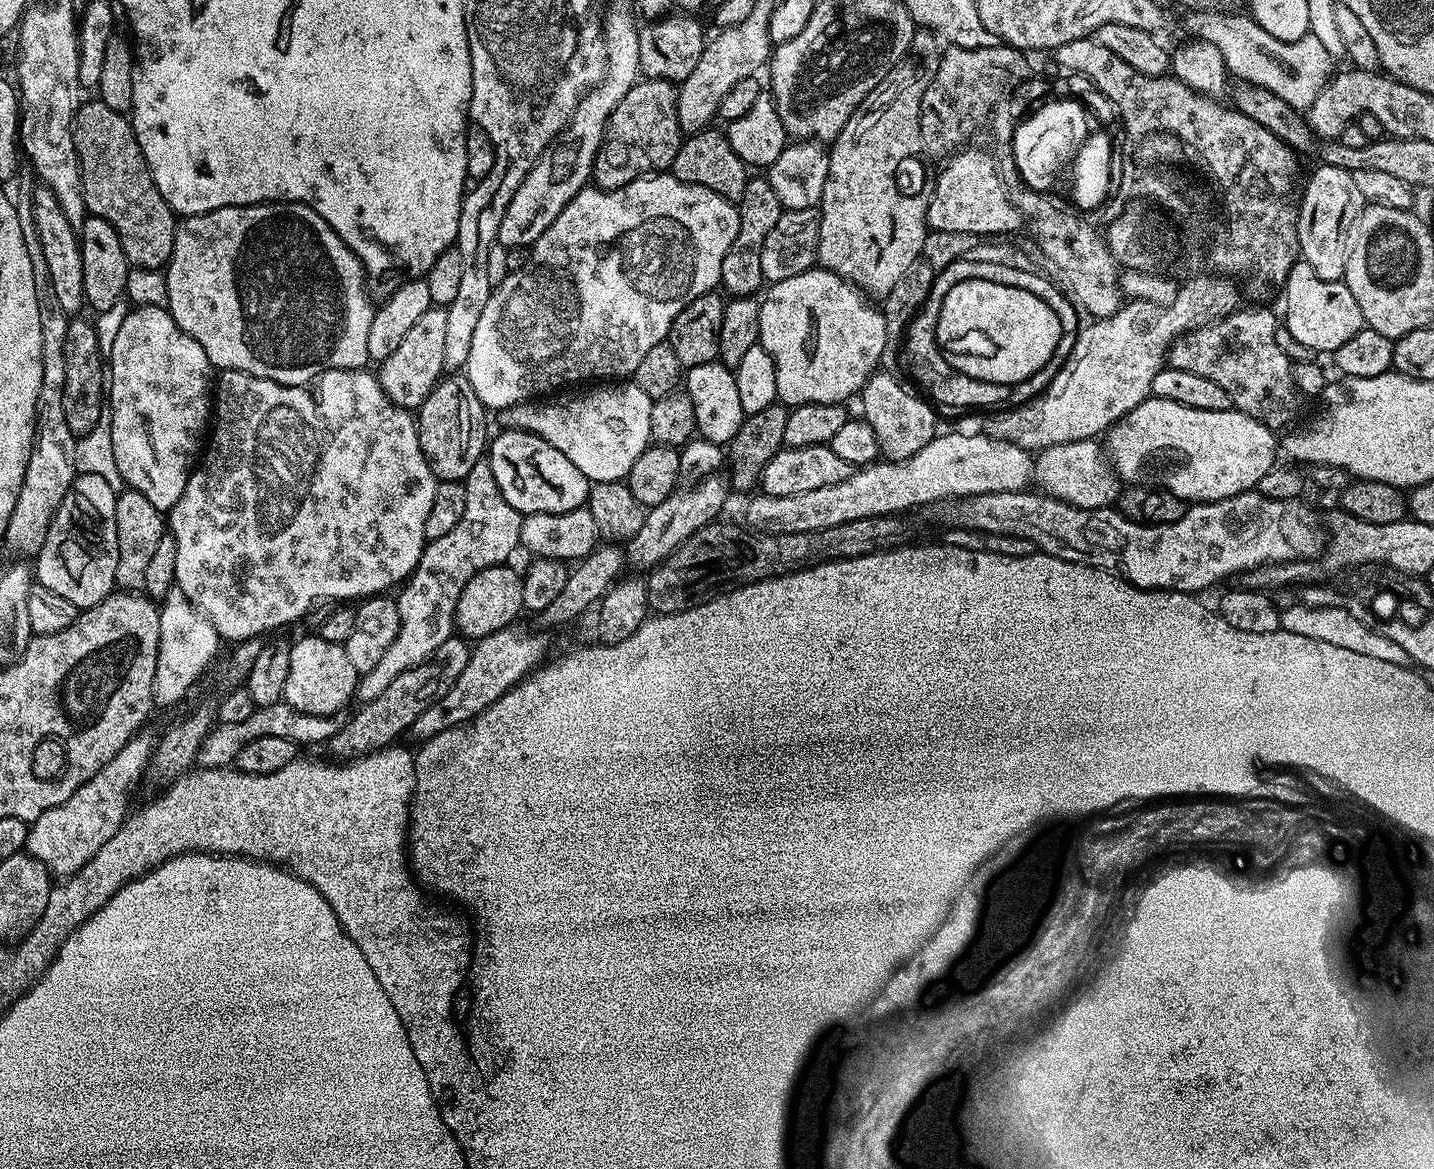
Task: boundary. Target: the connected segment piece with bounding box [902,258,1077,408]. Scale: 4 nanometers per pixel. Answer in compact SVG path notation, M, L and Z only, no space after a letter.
M975 258L955 260L954 262L950 262L950 266L946 266L937 271L936 281L932 284L930 294L924 299L924 304L916 312L916 315L909 320L907 329L902 336L902 341L904 340L904 356L908 359L908 368L912 371L913 378L920 380L921 386L919 385L919 387L937 405L949 404L952 408L988 408L991 404L998 403L999 400L1005 399L1007 401L1010 396L1009 385L970 378L952 367L944 349L941 348L940 343L936 340L936 318L938 310L942 306L942 302L949 299L950 294L955 293L952 291L963 280L989 280L993 286L1010 284L1013 288L1020 288L1024 292L1029 292L1038 298L1042 298L1058 314L1061 333L1068 338L1075 337L1077 330L1076 305L1063 291L1060 293L1046 277L1039 276L1034 271L1029 269L1016 269L1009 265L991 264L990 262L980 261Z

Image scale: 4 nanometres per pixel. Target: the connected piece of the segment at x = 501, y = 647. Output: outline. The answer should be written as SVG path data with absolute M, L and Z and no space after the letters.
M513 622L490 635L479 637L469 651L466 669L458 676L455 685L442 699L432 703L411 723L407 739L429 742L439 733L454 727L461 727L474 720L494 701L519 685L544 661L550 646L545 629L530 630L521 622Z

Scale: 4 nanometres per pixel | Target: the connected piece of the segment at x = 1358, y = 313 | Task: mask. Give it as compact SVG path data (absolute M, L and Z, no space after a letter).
M1298 262L1290 270L1288 279L1282 285L1284 291L1284 316L1282 312L1282 324L1288 327L1288 332L1304 348L1312 352L1328 352L1335 354L1342 342L1354 338L1360 328L1365 327L1362 318L1362 310L1358 310L1358 302L1354 294L1344 284L1343 280L1327 280L1314 272L1309 264Z

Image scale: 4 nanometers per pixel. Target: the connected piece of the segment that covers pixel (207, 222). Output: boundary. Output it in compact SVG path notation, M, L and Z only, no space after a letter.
M273 202L270 204L243 204L242 206L226 206L225 208L219 208L218 210L210 210L209 212L203 212L197 216L186 216L183 217L177 223L176 226L176 237L174 238L174 250L172 256L169 258L166 265L166 277L168 282L168 298L166 307L171 312L176 325L183 329L188 336L198 341L206 354L208 360L211 361L213 369L216 370L227 370L233 368L239 372L245 372L251 376L257 376L258 378L266 378L267 380L273 380L279 384L299 384L301 386L307 385L309 382L315 381L317 376L320 376L324 372L329 372L332 368L364 368L369 363L368 351L366 346L370 339L370 322L372 321L372 313L374 311L374 304L368 301L368 296L364 292L360 292L360 276L362 280L362 272L357 267L358 261L356 259L355 252L345 244L344 239L337 234L332 227L326 222L326 218L322 218L317 212L310 206L305 204L289 204L287 202Z

